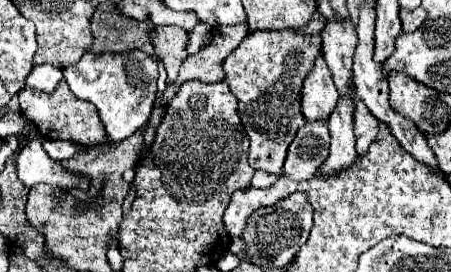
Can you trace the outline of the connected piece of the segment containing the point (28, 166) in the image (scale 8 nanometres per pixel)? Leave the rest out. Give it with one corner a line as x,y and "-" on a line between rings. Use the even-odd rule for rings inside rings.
30,125
30,133
22,135
28,143
26,147
18,153
16,157
16,169
18,169
18,179
24,185
38,185
38,183
48,183
56,185
60,189
88,189
90,179
82,173
74,173
56,161
50,161
46,157
46,151
42,149
42,137
34,131
34,125

